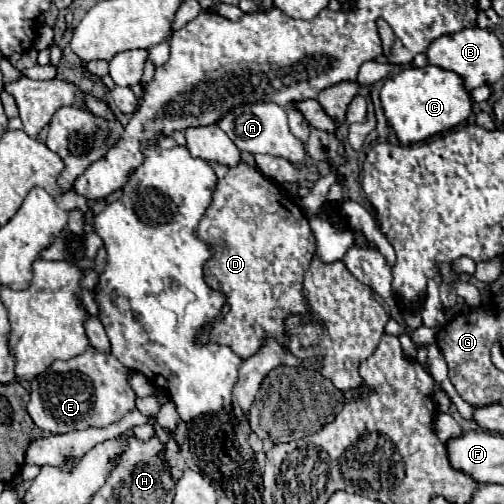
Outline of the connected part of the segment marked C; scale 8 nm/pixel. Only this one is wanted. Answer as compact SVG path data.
M431 64L425 68L407 68L385 80L381 88L381 102L385 116L401 144L421 142L433 134L455 128L469 118L473 108L473 100L465 90L463 78L451 70L443 70Z

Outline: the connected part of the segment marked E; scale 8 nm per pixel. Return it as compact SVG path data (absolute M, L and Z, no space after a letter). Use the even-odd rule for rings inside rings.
M89 346L87 352L65 362L51 364L51 368L47 368L45 374L39 374L31 380L31 400L27 404L27 410L35 424L51 434L67 434L85 428L105 428L113 422L119 422L127 412L135 408L135 392L127 382L127 372L129 370L119 360L115 360L109 354L101 354Z

